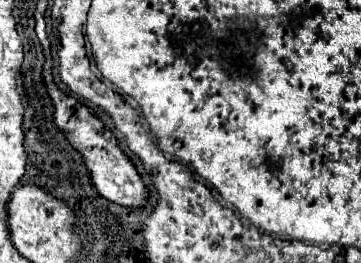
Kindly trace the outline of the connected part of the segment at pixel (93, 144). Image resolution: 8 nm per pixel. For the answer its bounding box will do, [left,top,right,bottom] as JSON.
[42,56,148,206]

